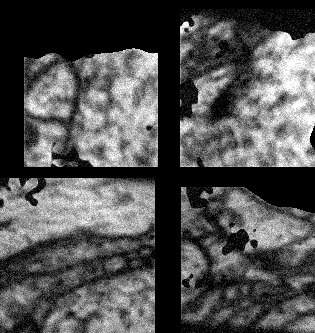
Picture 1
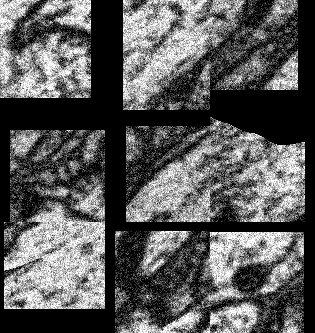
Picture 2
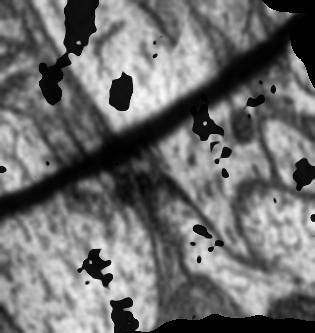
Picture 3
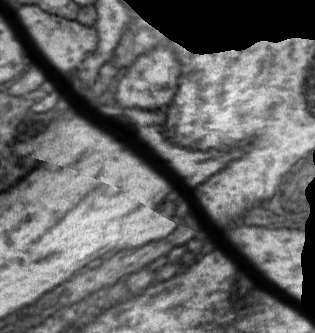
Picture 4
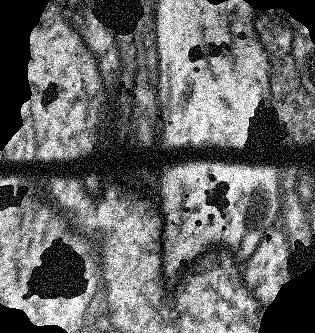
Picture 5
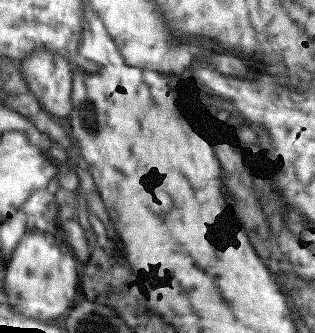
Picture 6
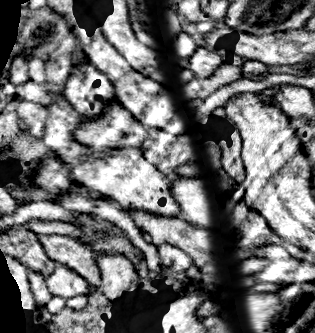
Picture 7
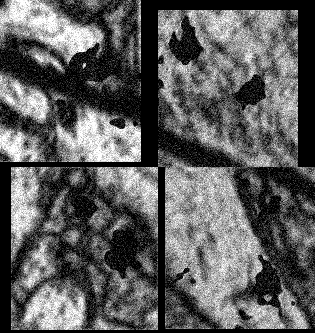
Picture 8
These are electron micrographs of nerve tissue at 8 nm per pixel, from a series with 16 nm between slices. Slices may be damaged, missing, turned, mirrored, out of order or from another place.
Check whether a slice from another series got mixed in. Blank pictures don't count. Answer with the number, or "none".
7

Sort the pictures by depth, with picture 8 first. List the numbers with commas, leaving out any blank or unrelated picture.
8, 3, 1, 2, 4, 6, 5

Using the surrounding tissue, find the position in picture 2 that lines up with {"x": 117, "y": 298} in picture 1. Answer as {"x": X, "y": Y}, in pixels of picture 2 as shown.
{"x": 292, "y": 187}

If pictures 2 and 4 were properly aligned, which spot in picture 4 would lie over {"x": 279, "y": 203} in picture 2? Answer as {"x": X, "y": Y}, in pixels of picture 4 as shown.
{"x": 175, "y": 303}

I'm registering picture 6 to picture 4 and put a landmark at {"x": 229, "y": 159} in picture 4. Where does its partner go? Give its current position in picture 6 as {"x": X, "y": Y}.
{"x": 91, "y": 8}

